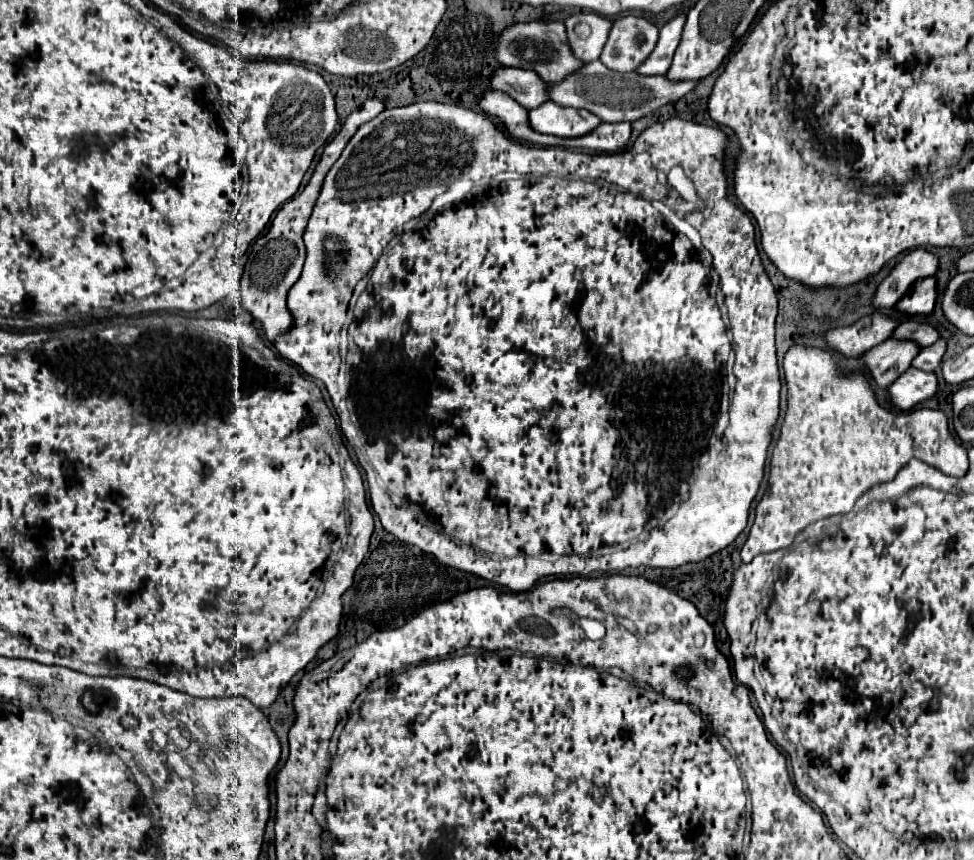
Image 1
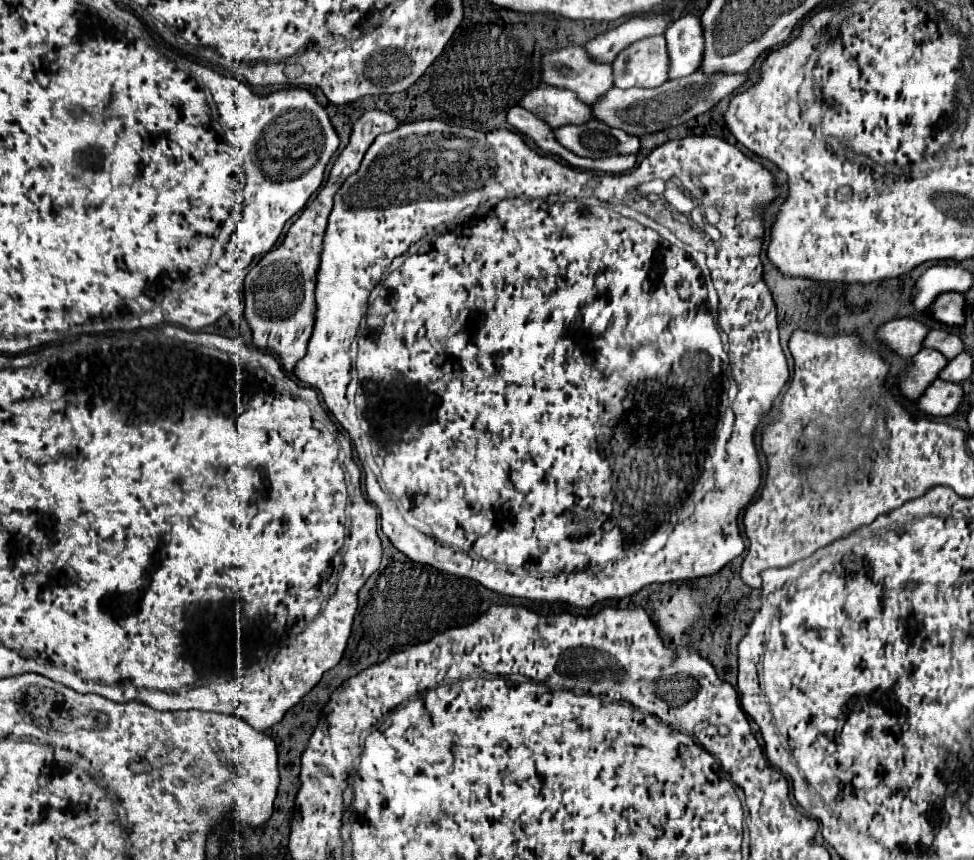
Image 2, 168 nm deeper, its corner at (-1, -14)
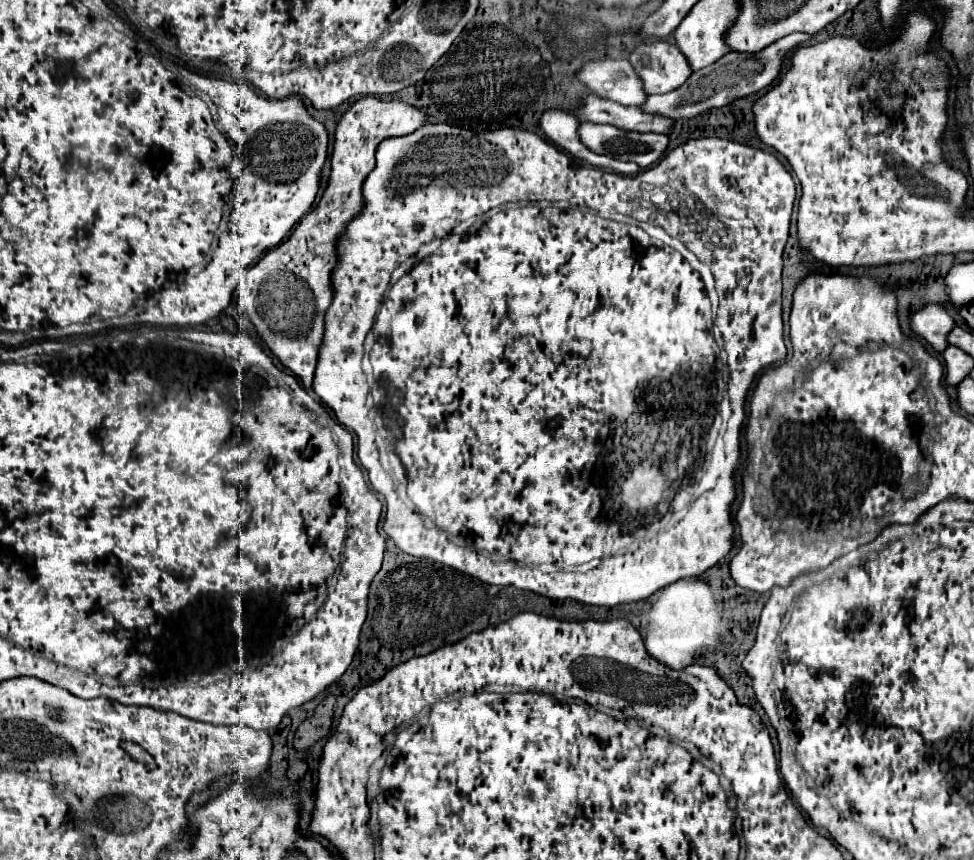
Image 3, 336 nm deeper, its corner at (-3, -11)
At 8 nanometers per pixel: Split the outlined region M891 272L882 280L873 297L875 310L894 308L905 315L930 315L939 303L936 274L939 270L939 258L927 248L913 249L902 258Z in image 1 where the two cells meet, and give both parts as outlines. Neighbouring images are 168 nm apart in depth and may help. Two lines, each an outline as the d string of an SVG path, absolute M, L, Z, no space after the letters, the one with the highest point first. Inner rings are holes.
M927 248L913 249L882 280L873 297L875 310L894 308L914 283L936 276L939 258Z
M928 276L914 283L904 298L897 302L895 309L905 315L930 315L939 303L939 298L936 276Z

